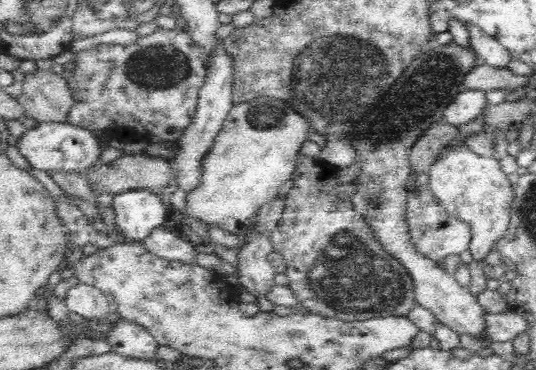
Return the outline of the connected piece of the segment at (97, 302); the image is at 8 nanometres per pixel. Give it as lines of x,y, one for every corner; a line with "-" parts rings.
80,282
70,288
65,296
70,312
78,313
90,319
102,319
108,315
110,302
96,286

